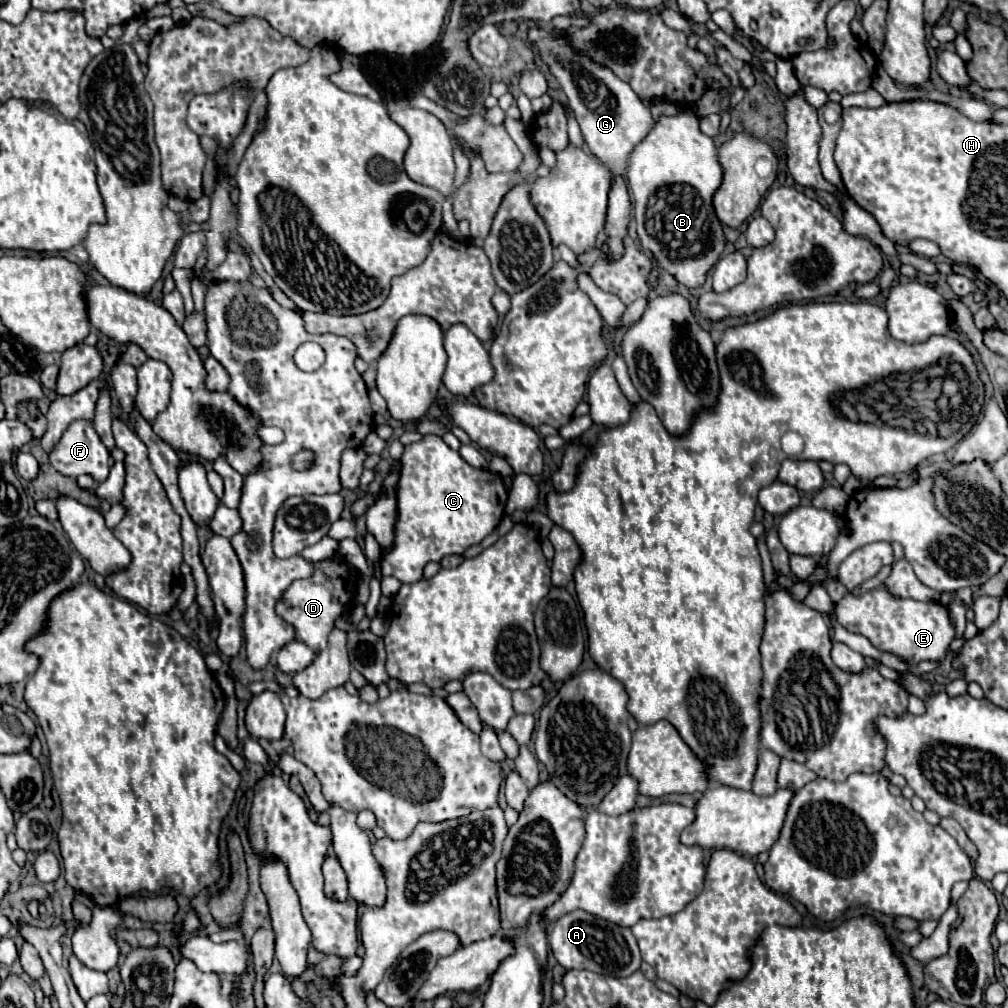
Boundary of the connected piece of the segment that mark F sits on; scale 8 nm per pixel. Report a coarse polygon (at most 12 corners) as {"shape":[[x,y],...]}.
{"shape":[[74,420],[50,452],[66,476],[108,476],[110,452],[90,420]]}

